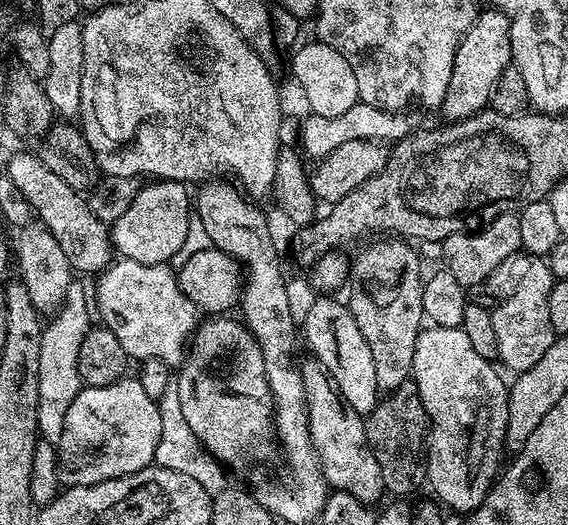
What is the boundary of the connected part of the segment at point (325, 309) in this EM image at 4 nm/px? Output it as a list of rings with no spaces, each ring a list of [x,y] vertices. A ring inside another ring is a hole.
[[[319,296],[316,304],[308,312],[304,323],[304,342],[310,345],[315,359],[321,362],[330,375],[342,400],[347,402],[357,414],[367,415],[380,401],[380,391],[376,384],[376,364],[372,352],[356,328],[356,320],[350,314],[349,305],[337,302],[334,296]]]

